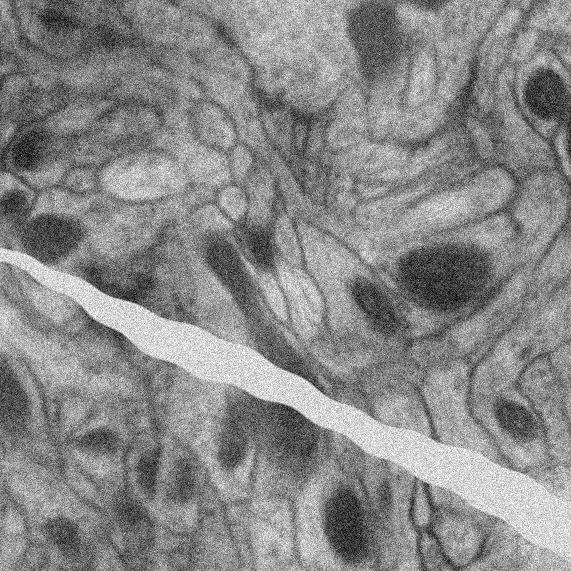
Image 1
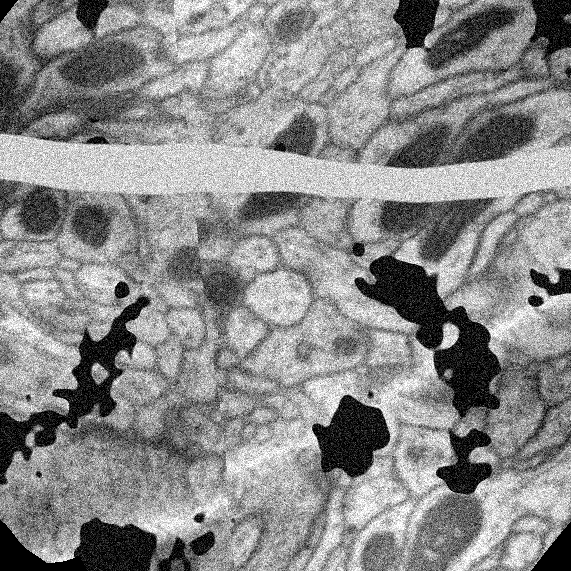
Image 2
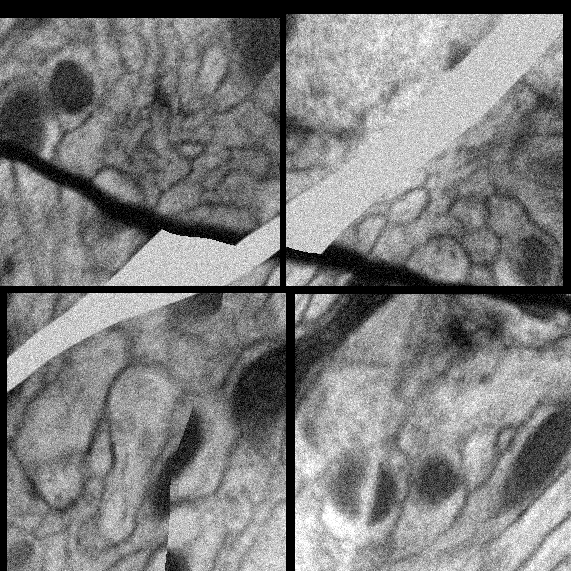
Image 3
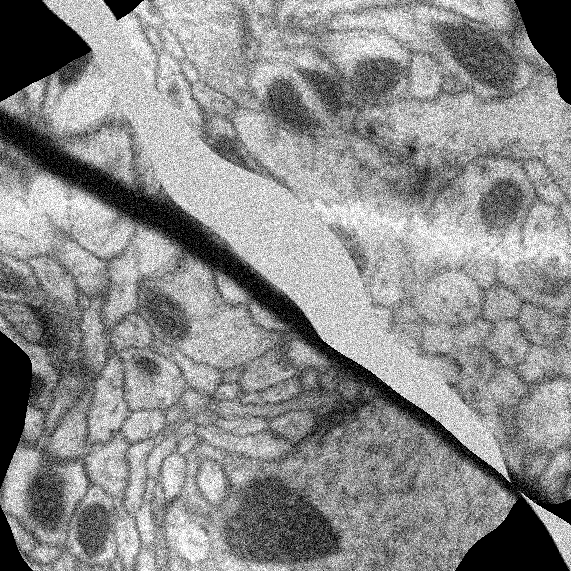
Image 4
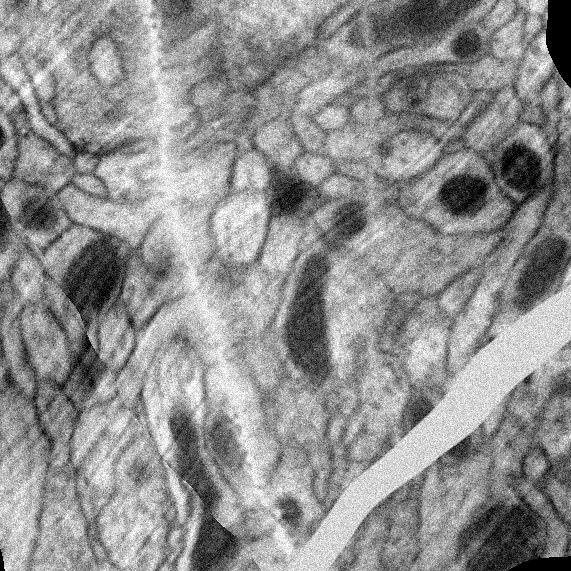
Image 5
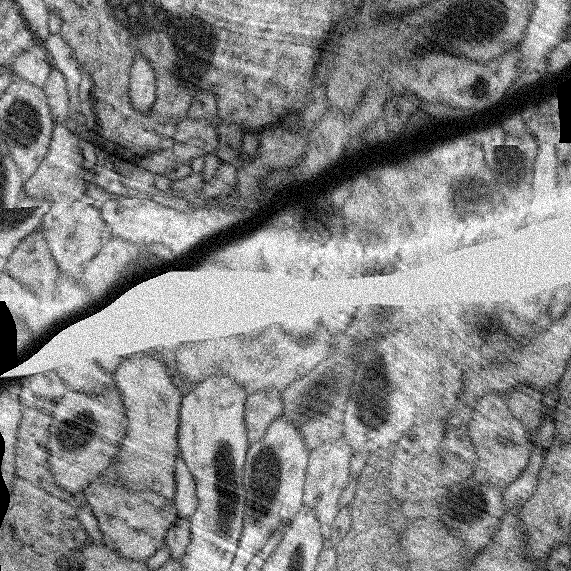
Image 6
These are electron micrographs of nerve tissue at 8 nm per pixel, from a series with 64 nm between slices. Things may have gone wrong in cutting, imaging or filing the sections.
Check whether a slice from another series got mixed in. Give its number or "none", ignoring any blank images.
none

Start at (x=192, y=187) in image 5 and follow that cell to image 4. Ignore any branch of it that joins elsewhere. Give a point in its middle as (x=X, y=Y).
(x=186, y=311)

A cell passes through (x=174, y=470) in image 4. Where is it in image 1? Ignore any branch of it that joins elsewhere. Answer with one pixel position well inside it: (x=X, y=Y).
(x=429, y=151)

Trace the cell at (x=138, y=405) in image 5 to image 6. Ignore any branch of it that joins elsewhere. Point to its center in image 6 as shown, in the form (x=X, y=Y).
(x=186, y=502)

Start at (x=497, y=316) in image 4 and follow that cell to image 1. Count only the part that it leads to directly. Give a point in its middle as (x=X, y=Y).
(x=82, y=154)

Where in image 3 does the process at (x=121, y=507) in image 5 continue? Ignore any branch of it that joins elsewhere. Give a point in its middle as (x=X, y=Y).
(x=58, y=486)

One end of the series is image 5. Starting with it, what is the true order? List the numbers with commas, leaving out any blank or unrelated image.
5, 2, 6, 1, 3, 4

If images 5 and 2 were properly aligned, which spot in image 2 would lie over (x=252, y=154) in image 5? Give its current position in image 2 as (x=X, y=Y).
(x=223, y=350)

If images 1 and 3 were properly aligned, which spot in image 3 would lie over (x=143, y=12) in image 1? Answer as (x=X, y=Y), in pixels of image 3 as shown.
(x=500, y=117)

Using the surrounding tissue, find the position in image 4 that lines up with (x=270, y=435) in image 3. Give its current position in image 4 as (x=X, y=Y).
(x=234, y=154)

